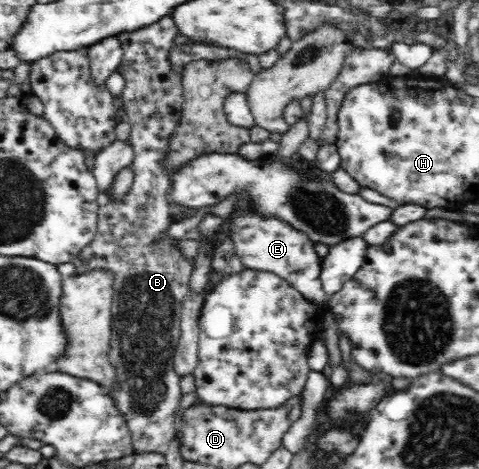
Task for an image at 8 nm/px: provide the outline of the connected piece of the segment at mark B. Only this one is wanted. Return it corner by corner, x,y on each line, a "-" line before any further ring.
171,16
154,21
130,32
118,35
124,54
117,68
125,80
123,88
123,110
125,119
131,126
128,142
133,146
134,158
131,164
133,182
126,196
118,202
102,202
98,210
98,224
92,242
86,245
75,257
73,263
76,275
89,269
108,267
114,272
113,295
113,336
111,337
111,364
117,368
119,386
112,396
117,410
125,417
132,435
133,453
156,452
164,442
176,436
175,415
182,398
180,380
174,372
174,352
178,348
181,335
182,306
190,294
190,273
193,261
188,260
177,247
177,240
168,238
166,232
171,222
169,203
169,175
166,174
161,160
166,157
169,136
177,127
183,105
183,86
181,75
174,75
169,61
175,36
179,30

